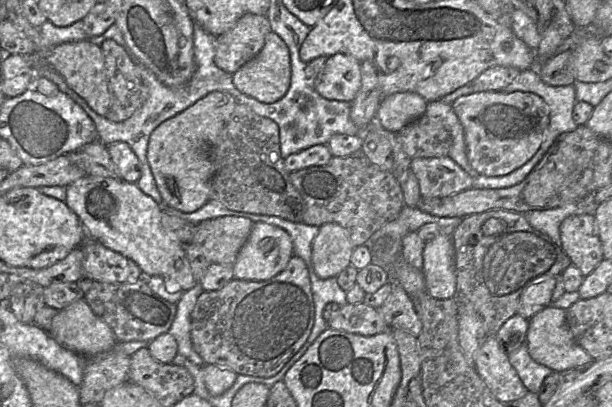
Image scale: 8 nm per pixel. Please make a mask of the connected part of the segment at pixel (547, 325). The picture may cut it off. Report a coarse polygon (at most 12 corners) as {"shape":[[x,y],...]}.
{"shape":[[548,306],[529,320],[527,346],[553,372],[594,359],[573,338],[567,310]]}

